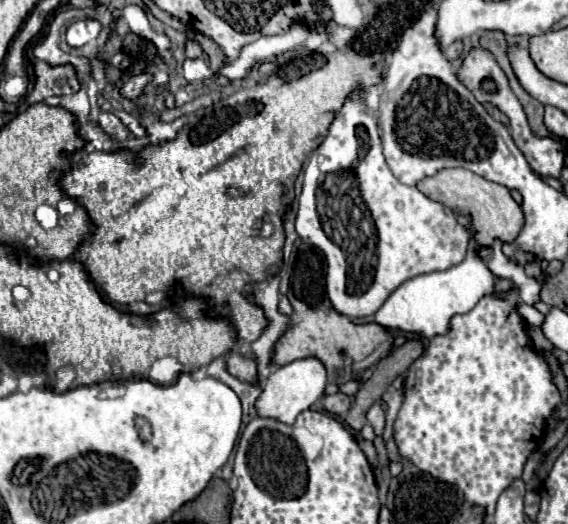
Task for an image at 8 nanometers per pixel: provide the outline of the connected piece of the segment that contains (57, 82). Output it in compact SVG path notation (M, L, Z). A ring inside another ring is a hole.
M36 61L34 69L34 89L26 97L26 105L46 103L52 97L70 95L80 89L78 77L70 67L50 67L44 61Z

